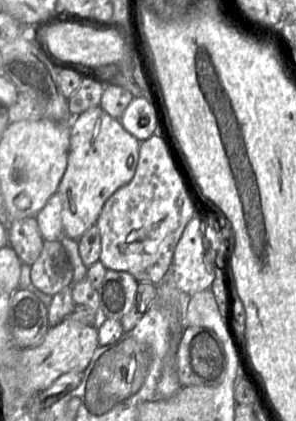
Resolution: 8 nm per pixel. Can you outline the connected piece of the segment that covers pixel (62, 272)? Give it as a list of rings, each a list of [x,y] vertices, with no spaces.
[[[44,240],[38,259],[30,267],[32,284],[45,294],[54,296],[73,285],[70,255],[59,240]]]

